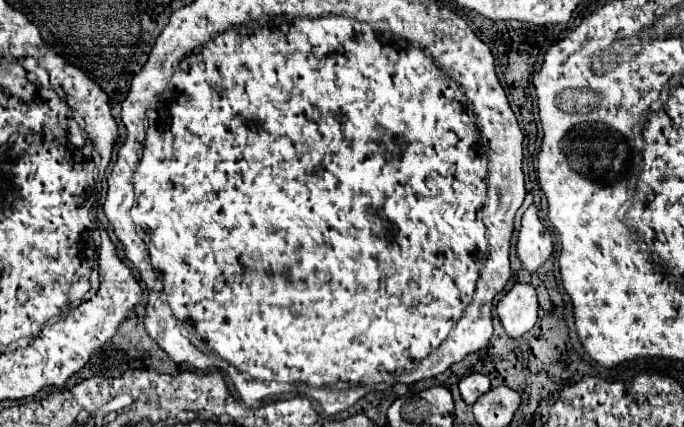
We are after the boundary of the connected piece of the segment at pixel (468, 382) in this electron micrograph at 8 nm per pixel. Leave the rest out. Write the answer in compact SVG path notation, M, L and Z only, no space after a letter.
M469 374L459 380L459 392L467 404L473 404L479 396L483 396L491 388L489 378L483 374Z

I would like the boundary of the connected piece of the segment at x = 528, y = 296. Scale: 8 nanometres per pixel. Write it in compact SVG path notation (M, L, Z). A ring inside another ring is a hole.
M515 284L497 304L497 316L509 338L521 338L537 322L537 294L529 284Z

